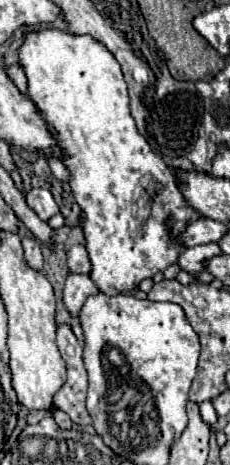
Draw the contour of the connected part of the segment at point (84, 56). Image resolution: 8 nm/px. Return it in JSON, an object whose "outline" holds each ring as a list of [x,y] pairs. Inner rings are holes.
{"outline":[[[55,28],[41,32],[29,32],[19,48],[19,64],[29,80],[29,98],[45,118],[57,146],[61,150],[61,162],[69,170],[69,186],[81,206],[85,218],[81,228],[87,240],[87,252],[91,260],[91,280],[103,294],[123,294],[139,286],[141,280],[153,278],[167,266],[179,260],[185,244],[179,236],[189,222],[201,218],[201,214],[185,200],[181,192],[181,180],[167,162],[151,150],[149,142],[139,134],[133,116],[129,114],[127,84],[121,74],[121,66],[111,52],[91,36],[75,36]],[[167,222],[173,222],[167,226]]]}

